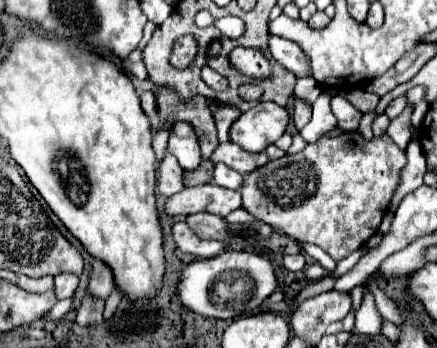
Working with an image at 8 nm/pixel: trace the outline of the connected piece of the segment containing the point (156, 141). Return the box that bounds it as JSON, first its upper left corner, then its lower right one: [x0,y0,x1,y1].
[153,117,173,159]

